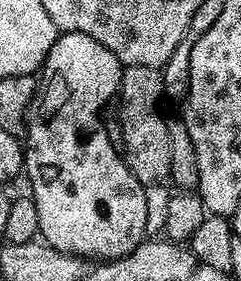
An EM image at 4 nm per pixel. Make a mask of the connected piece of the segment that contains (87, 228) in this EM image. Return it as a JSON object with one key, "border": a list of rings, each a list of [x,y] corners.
{"border":[[[81,32],[60,33],[43,61],[37,78],[39,91],[27,115],[23,165],[25,178],[31,181],[30,197],[37,204],[39,234],[47,245],[66,254],[77,254],[84,260],[123,258],[133,252],[147,234],[144,185],[133,176],[99,119],[103,105],[118,95],[122,75],[123,66],[105,44],[97,44],[93,36]]]}

